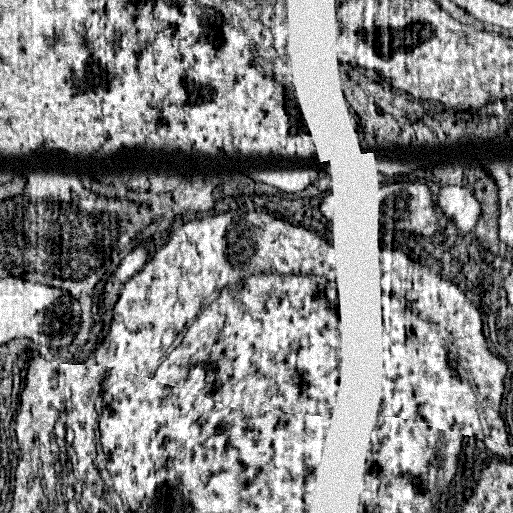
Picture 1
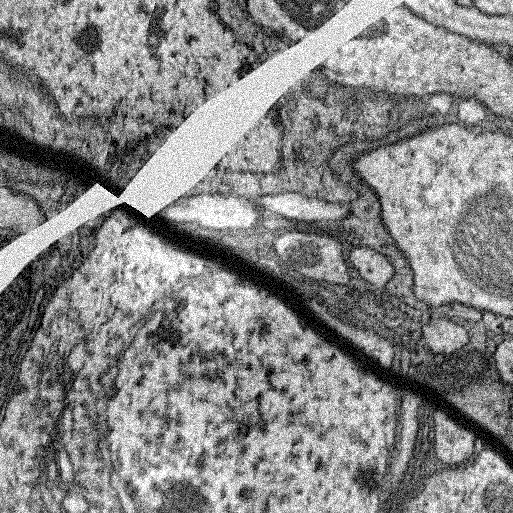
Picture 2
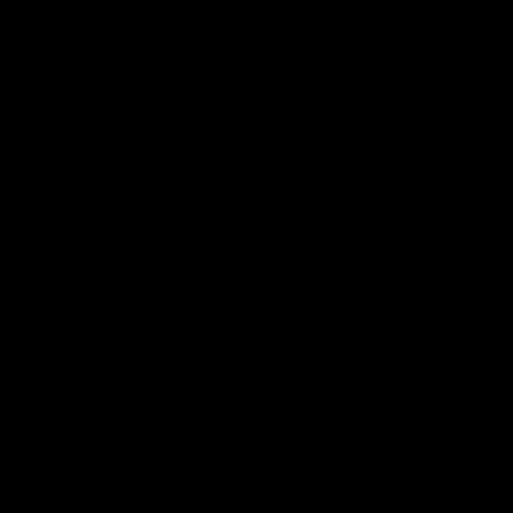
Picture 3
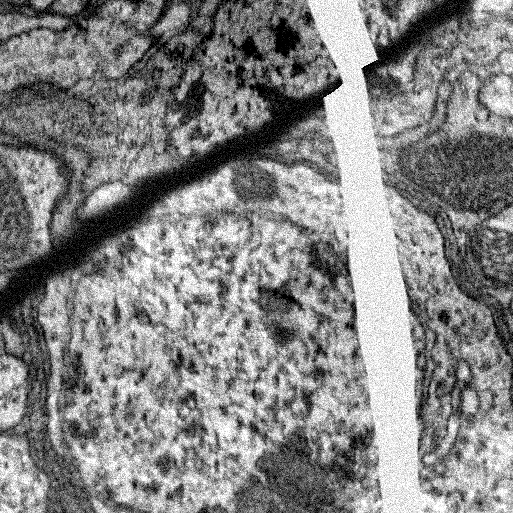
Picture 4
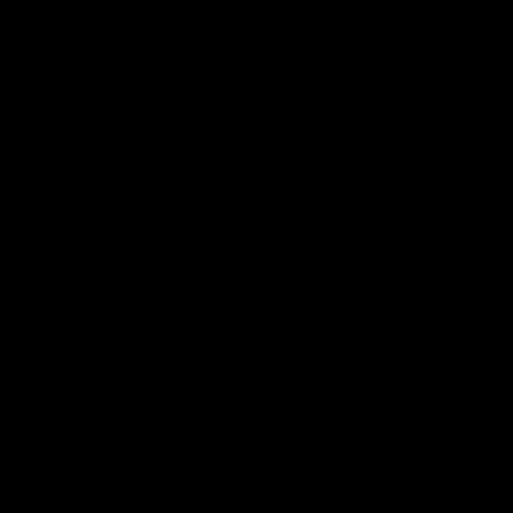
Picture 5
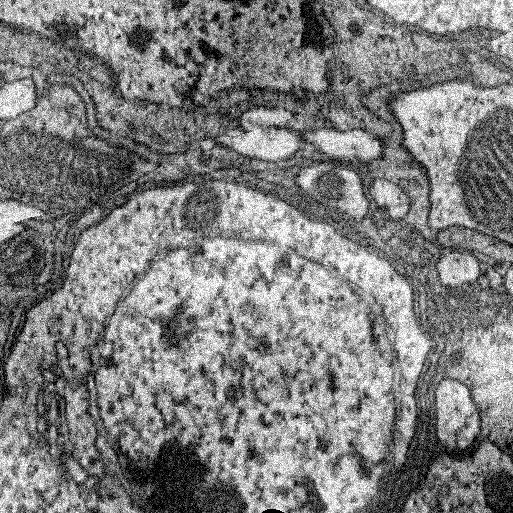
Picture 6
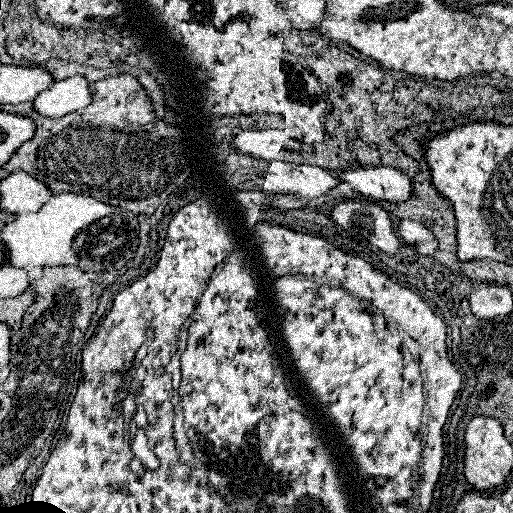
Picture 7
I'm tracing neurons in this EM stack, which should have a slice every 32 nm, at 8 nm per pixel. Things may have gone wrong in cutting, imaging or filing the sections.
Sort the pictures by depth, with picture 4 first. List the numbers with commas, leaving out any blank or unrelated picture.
4, 7, 6, 1, 2

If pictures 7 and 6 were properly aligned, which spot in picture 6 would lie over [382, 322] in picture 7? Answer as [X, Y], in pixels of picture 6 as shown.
[349, 287]

